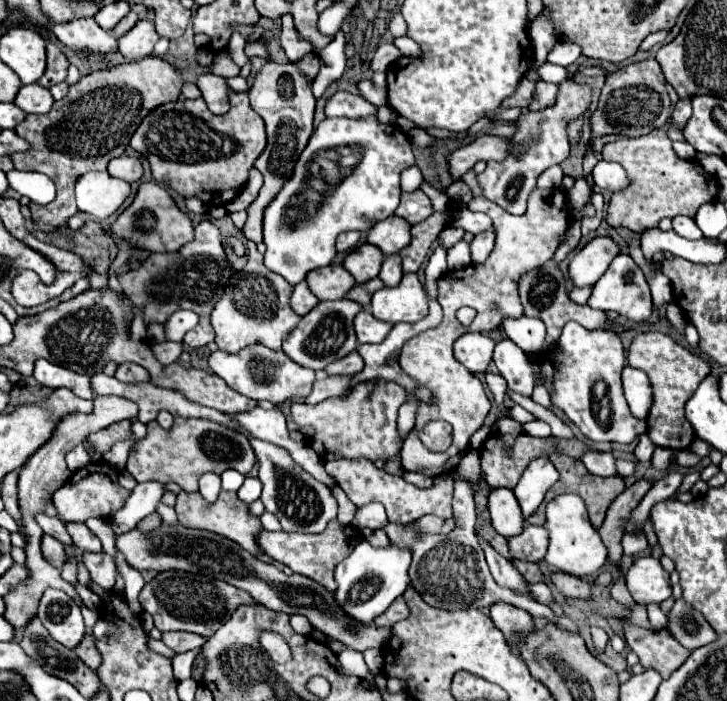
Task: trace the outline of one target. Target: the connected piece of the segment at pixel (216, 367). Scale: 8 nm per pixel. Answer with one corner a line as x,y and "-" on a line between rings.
249,345
241,349
241,353
215,351
209,355
209,367
215,375
219,375
233,391
249,397
249,399
265,399
273,405
289,397
307,397
311,393
311,385
315,381
315,373
301,365
295,365
283,351
271,351
265,345

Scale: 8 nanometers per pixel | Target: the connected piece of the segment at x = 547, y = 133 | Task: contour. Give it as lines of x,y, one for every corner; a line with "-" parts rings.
567,79
559,85
557,103
551,109
543,111
523,111
521,117
515,121
519,131
511,137
513,141
513,153
505,161
489,161
487,169
477,175
477,183
483,191
485,199
495,201
499,207
503,207
509,213
525,213
529,193
535,187
535,179
539,173
551,165
557,165
567,159
569,155
569,137
565,131
565,125
569,119
581,115
587,111
591,103
591,91
587,85
579,85
573,79

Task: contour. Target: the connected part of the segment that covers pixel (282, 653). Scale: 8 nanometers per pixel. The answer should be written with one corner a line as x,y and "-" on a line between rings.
261,631
259,639
261,639
263,649
269,651
269,655
271,655
271,659
273,659
274,662
287,663
287,661
293,659
291,647
289,647
289,643
285,641
283,635
279,635
279,633
275,633
275,631

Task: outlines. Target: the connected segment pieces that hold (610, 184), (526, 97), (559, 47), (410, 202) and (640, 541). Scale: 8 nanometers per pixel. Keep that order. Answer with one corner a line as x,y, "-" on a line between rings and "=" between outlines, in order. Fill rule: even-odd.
599,161
593,167
593,181
599,189
609,191
609,193
617,193
617,191
623,191
629,187
627,171
619,163
=
527,77
521,79
519,87
517,87
517,93
509,99
505,99
501,103
501,109
511,109
511,107
521,107
521,109
527,109
527,105
531,103
533,99
533,93
535,93
535,83
529,81
=
559,41
559,43
551,49
551,53
549,53
547,61
549,61
549,63
563,65
563,67
569,67
569,65
571,65
571,63
575,63
579,57
581,57
581,47
579,47
579,45
=
411,191
411,193
401,193
401,203
395,211
395,215
407,219
411,225
425,221
433,213
431,199
421,191
=
623,535
621,539
621,545
623,545
623,555
641,555
645,549
647,549
647,539
645,535

